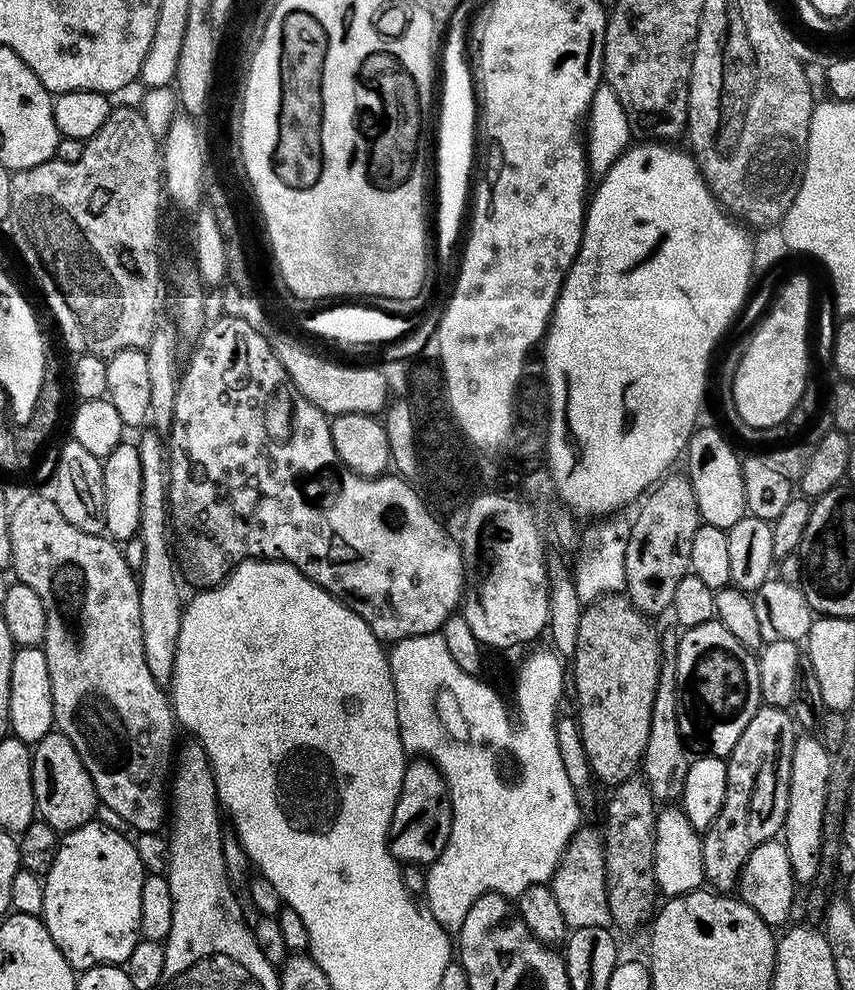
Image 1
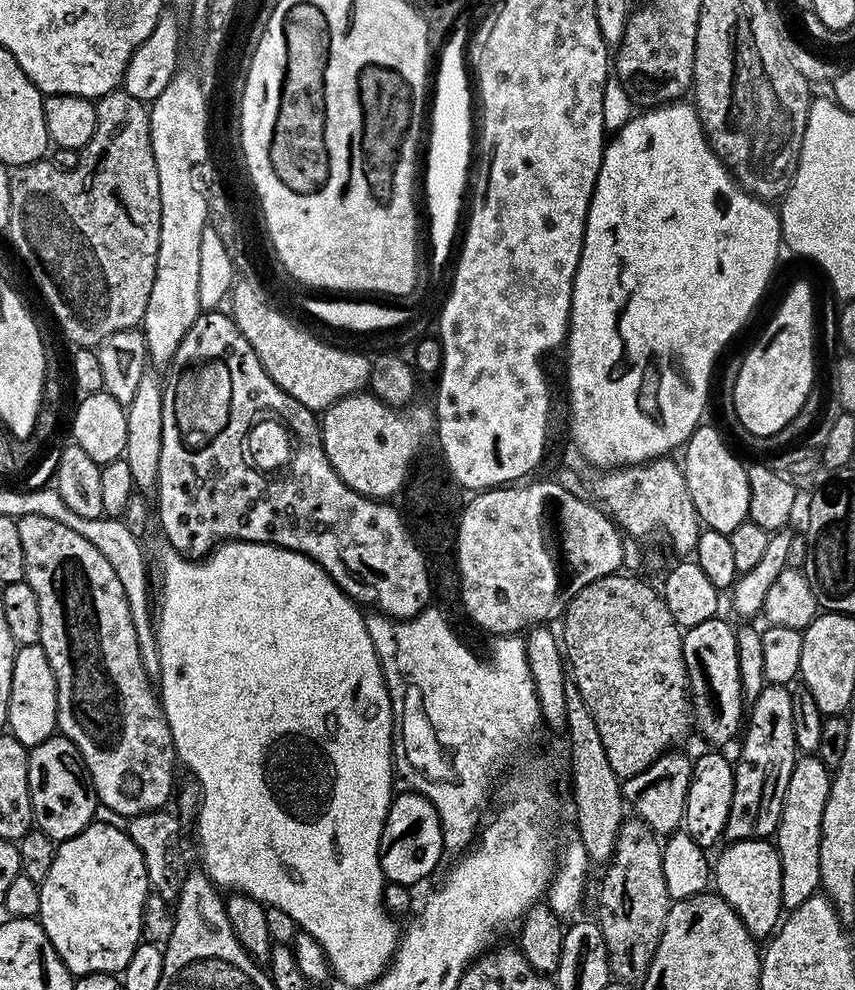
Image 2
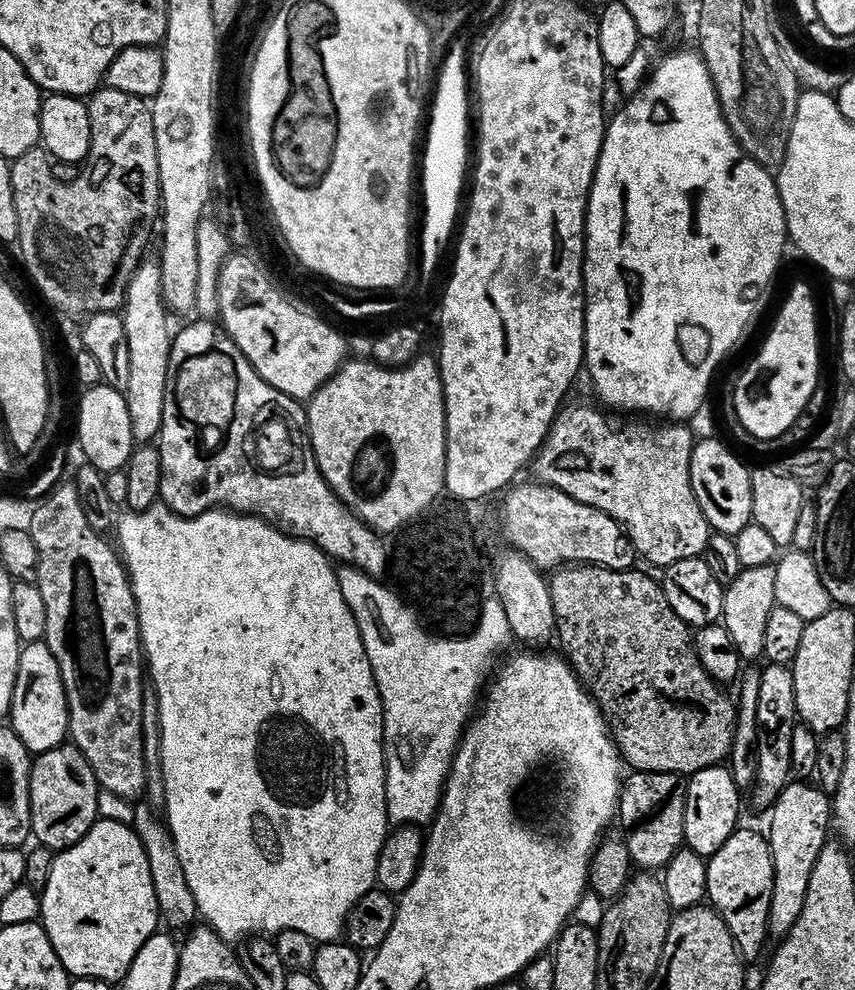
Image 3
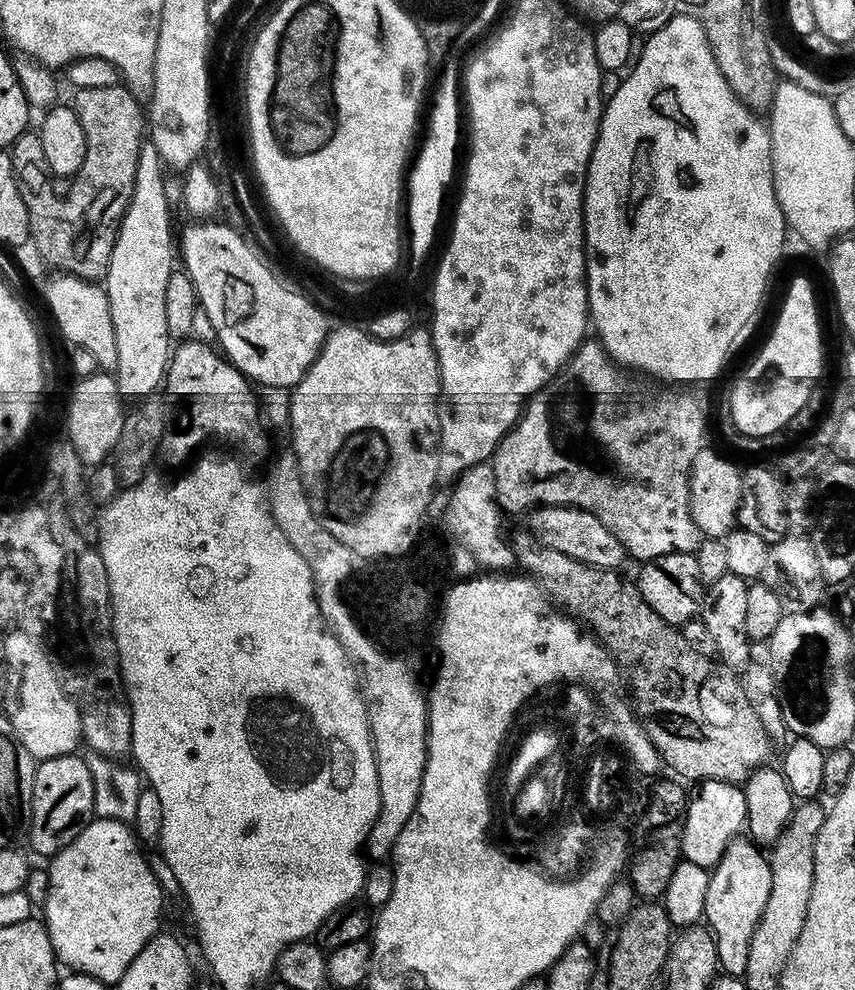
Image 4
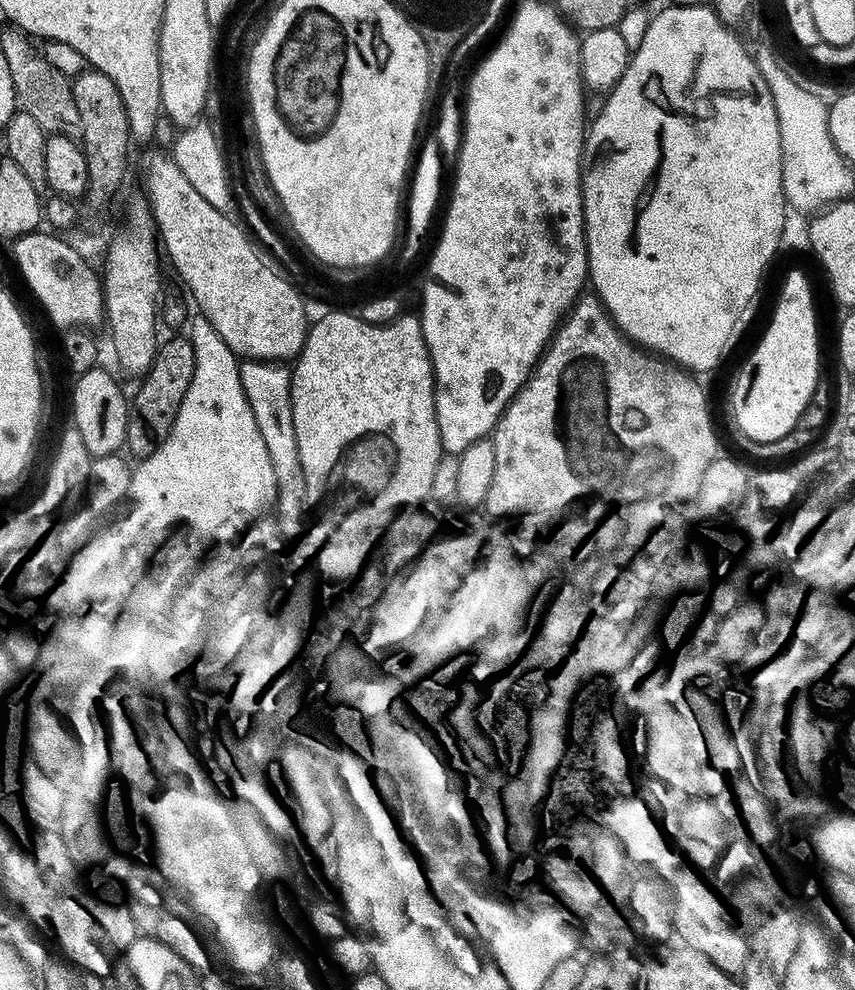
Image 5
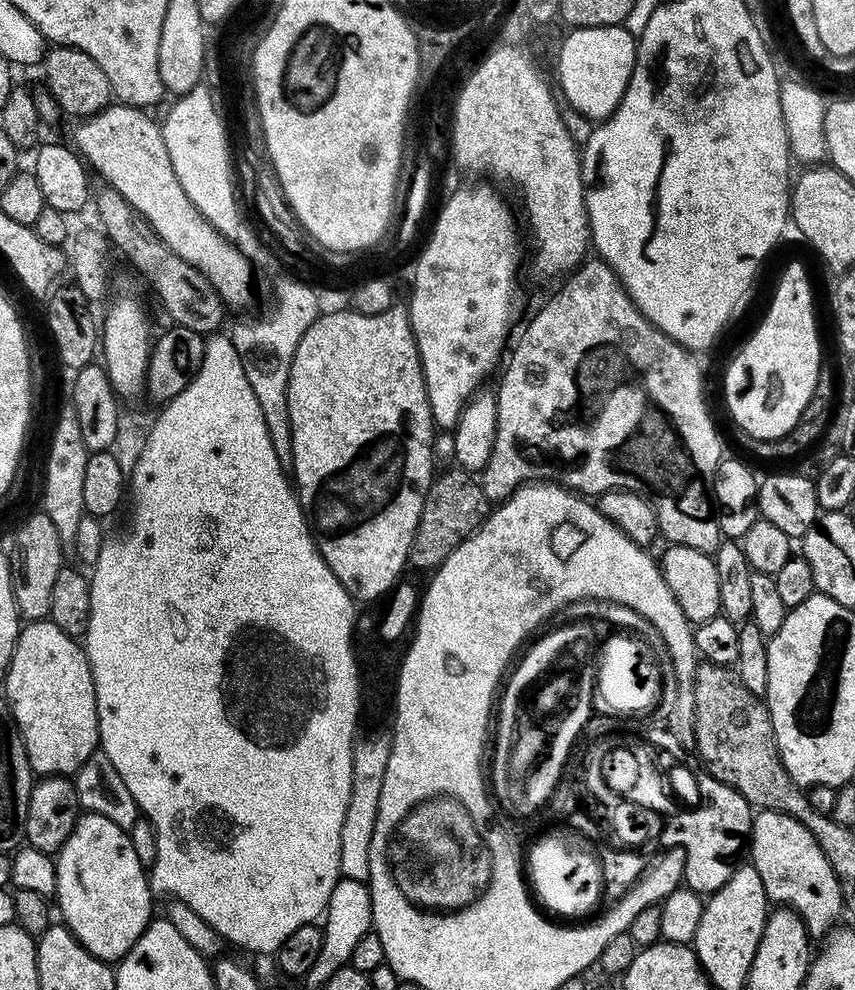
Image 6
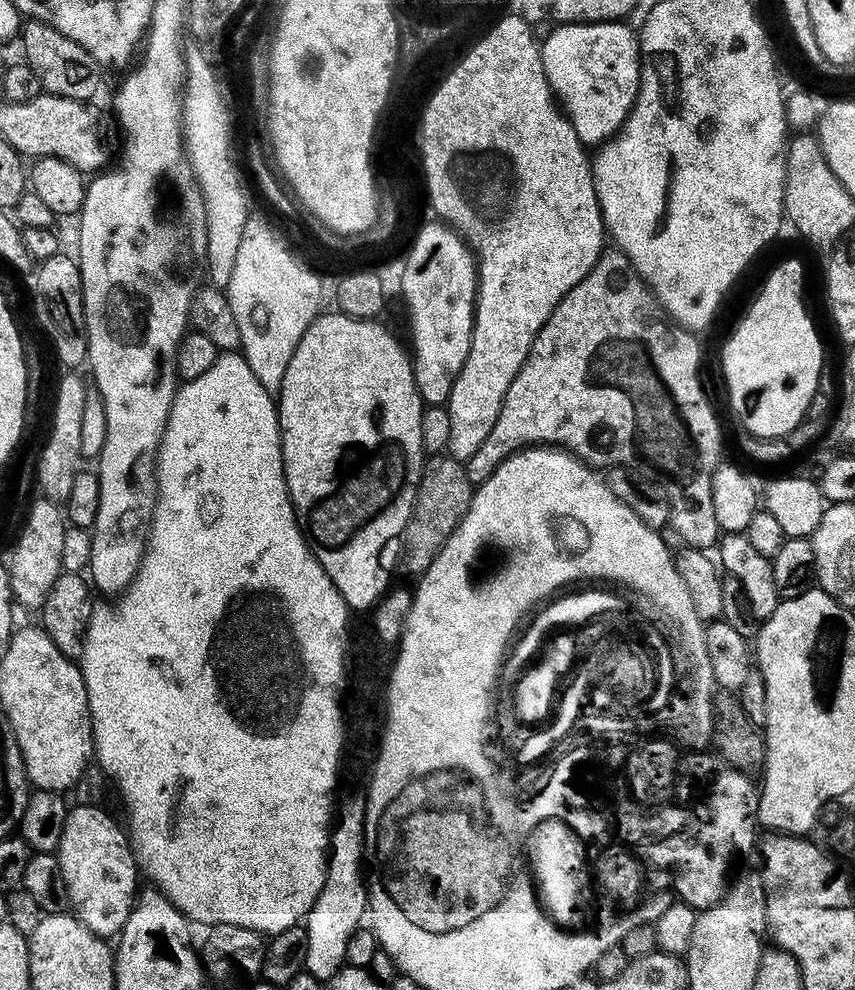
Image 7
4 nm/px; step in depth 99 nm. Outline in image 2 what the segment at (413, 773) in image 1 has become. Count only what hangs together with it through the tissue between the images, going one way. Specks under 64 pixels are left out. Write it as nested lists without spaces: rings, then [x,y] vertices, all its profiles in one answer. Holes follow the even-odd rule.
[[[404,790],[393,795],[392,805],[388,807],[386,822],[382,826],[382,838],[380,839],[380,865],[385,881],[389,885],[411,886],[410,884],[420,884],[436,867],[440,864],[440,859],[446,856],[444,846],[444,831],[442,822],[438,816],[438,810],[425,796],[411,790]]]

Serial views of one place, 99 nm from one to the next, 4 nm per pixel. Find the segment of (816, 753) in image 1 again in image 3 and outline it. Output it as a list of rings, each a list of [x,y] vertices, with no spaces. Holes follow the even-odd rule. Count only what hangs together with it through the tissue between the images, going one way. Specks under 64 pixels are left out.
[[[789,782],[778,794],[770,815],[766,835],[774,858],[774,894],[770,894],[768,926],[773,933],[783,934],[798,922],[798,914],[802,914],[810,870],[814,870],[814,862],[818,862],[818,854],[830,836],[832,801],[829,793],[815,783]]]

